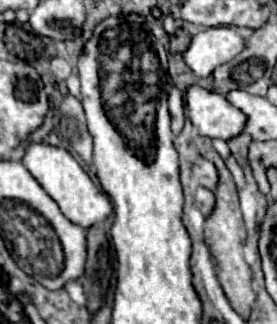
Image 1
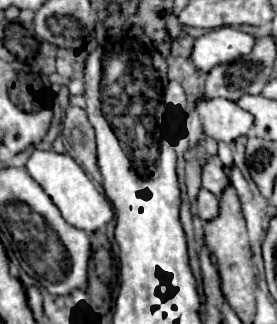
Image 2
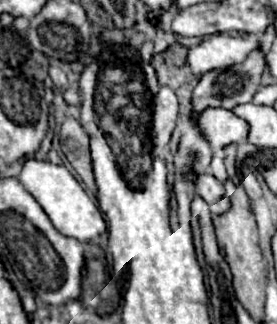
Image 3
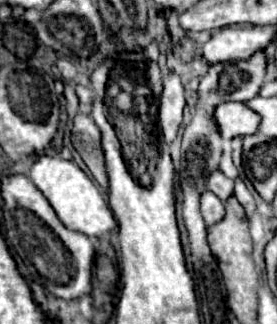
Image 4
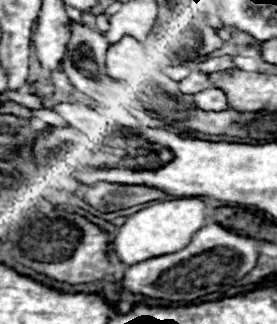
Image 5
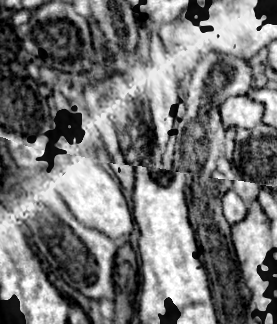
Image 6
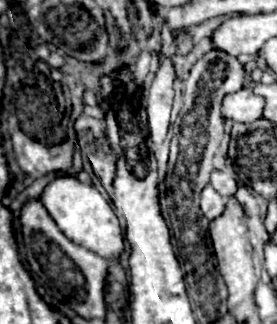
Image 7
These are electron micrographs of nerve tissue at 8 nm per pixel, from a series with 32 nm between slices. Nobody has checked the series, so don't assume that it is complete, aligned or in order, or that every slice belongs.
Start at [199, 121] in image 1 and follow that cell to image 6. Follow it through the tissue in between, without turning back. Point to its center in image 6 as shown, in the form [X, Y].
[238, 111]

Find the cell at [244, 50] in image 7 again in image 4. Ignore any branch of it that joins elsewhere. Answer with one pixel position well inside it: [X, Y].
[233, 44]

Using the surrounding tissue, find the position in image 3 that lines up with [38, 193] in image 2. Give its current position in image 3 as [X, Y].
[30, 200]

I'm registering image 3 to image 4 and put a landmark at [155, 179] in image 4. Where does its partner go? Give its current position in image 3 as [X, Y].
[147, 186]

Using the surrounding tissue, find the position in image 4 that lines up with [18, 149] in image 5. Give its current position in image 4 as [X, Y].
[122, 46]

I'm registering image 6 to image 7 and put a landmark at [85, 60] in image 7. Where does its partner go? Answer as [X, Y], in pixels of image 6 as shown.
[75, 76]

